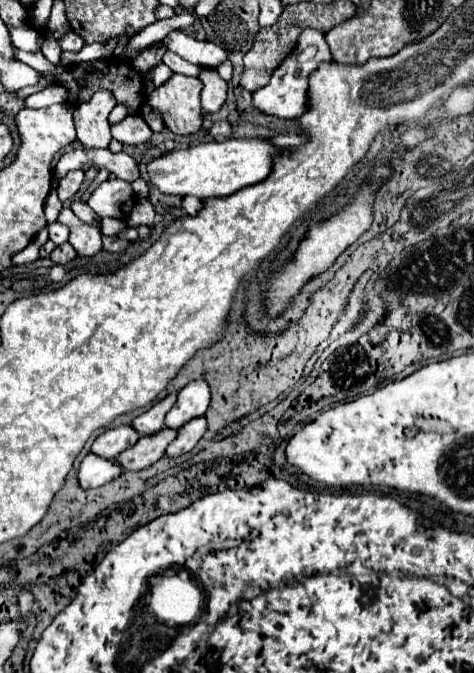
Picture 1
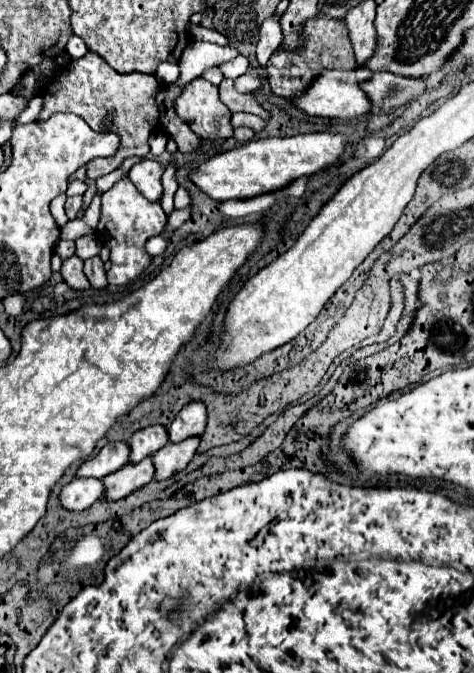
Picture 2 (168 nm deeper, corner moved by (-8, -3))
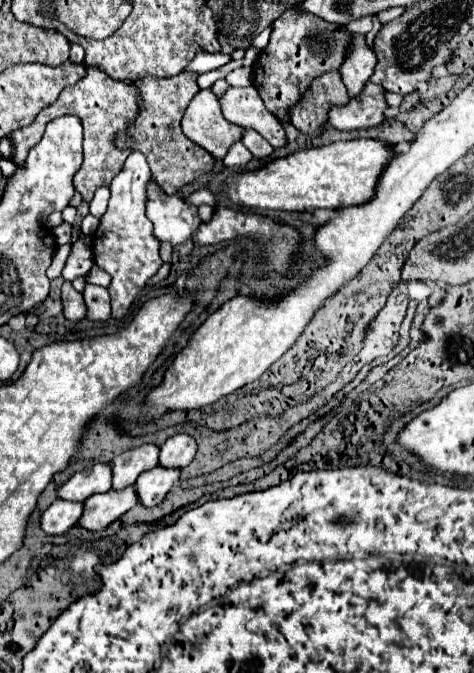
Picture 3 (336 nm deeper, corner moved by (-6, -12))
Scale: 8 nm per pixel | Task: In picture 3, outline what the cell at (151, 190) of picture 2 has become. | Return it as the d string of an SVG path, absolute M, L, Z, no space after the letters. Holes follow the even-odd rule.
M154 180L148 184L148 218L154 222L154 236L158 242L182 244L202 224L198 208L184 202L180 196L166 196Z

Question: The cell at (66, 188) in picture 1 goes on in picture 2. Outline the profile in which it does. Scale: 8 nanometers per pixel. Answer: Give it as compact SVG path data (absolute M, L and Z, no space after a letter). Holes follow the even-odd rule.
M74 195L74 197L68 197L68 199L66 199L64 209L66 209L66 215L68 215L70 219L74 219L74 217L78 215L80 207L82 207L82 195Z

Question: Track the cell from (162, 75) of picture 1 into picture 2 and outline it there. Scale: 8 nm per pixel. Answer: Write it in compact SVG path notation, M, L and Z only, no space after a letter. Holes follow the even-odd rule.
M196 41L196 49L186 49L184 55L180 57L180 77L178 77L178 85L184 87L188 85L192 79L200 77L206 69L216 67L224 61L230 61L238 55L236 49L232 47L222 47L216 43L206 43L206 41Z

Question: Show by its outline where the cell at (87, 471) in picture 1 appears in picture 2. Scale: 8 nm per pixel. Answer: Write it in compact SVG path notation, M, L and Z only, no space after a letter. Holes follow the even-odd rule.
M74 479L62 489L60 503L68 511L82 511L102 497L104 497L102 479Z

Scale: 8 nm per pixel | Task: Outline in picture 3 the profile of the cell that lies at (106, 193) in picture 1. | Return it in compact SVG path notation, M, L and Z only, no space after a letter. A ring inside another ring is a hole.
M132 152L124 162L122 172L110 184L110 204L100 218L94 236L94 262L112 276L108 292L112 296L112 318L120 320L128 314L134 298L162 266L158 240L152 234L152 222L146 216L146 186L150 182L150 166L142 152Z

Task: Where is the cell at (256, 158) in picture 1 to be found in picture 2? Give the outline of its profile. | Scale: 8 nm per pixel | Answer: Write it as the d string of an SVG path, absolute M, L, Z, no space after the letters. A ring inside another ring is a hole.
M306 133L294 137L270 137L252 139L240 147L216 153L202 165L188 171L188 181L192 181L204 195L216 201L226 199L250 199L262 193L274 193L298 177L310 177L322 171L326 165L334 163L348 145L344 135L332 133Z

